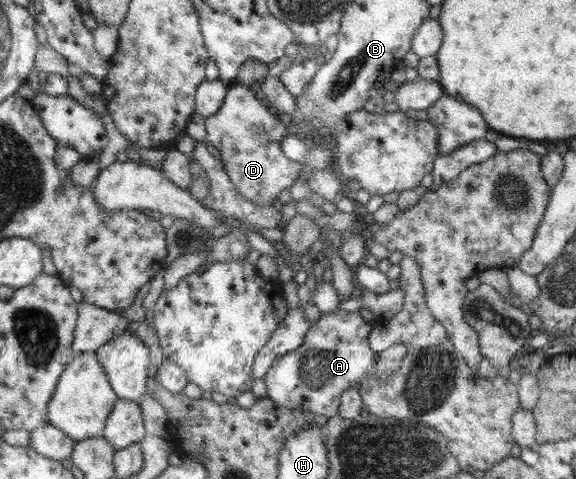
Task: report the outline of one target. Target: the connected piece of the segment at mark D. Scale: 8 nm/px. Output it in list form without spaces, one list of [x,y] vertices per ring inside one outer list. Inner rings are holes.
[[[238,84],[228,85],[228,92],[224,97],[222,106],[216,114],[205,117],[206,140],[220,151],[221,164],[227,176],[234,184],[238,194],[258,206],[270,206],[274,200],[282,198],[282,190],[290,188],[302,171],[302,163],[292,160],[282,151],[280,142],[287,135],[286,125],[273,109],[262,104],[260,95],[255,95],[249,87]]]

